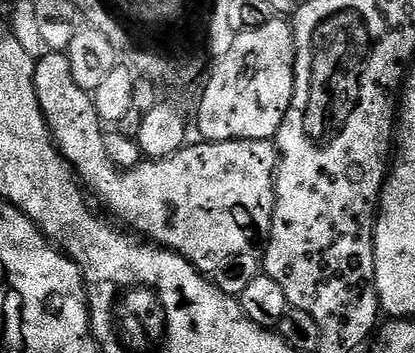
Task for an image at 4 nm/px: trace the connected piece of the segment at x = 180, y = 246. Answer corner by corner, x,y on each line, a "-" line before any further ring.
49,50
45,54
36,59
34,73
34,89
38,93
38,105
44,120
52,130
52,137
61,155
76,172
79,182
93,196
96,194
117,215
117,220
125,219
129,228
137,227
132,229
145,231
140,233
150,237
157,247
175,251
205,273
222,269
230,257
247,255
265,246
268,234
272,232
272,214
276,212
276,169
280,162
280,153
273,140
231,139
221,143
196,141
196,144
185,145
171,159
144,161
140,166
124,171
114,165
106,153
105,128
96,112
92,95
82,89
78,81
74,81
67,54
63,50

